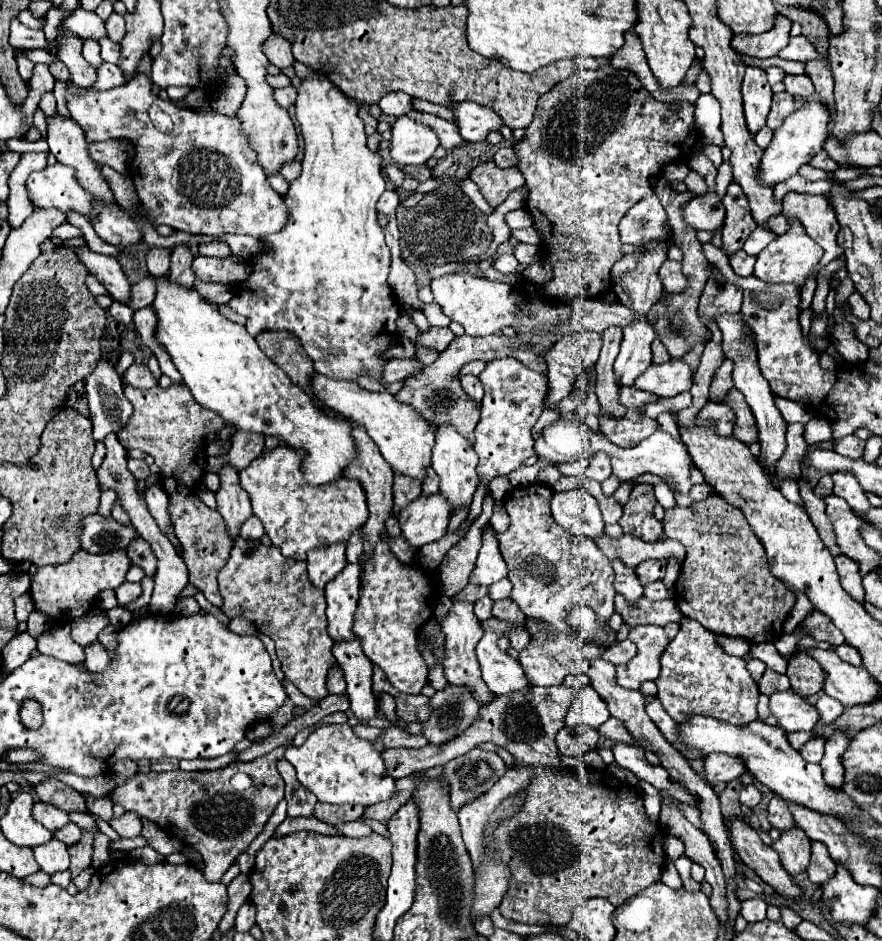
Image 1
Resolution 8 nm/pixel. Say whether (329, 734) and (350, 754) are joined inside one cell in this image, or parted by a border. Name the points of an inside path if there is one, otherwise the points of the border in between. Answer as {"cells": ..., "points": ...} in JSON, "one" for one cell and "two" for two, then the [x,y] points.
{"cells":"one","points":[[335,743]]}

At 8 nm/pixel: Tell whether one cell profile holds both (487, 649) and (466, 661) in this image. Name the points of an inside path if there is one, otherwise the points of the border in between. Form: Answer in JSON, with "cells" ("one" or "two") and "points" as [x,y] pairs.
{"cells":"two","points":[[485,632],[476,647],[476,655],[481,667],[482,679],[490,688],[490,691],[497,696]]}

